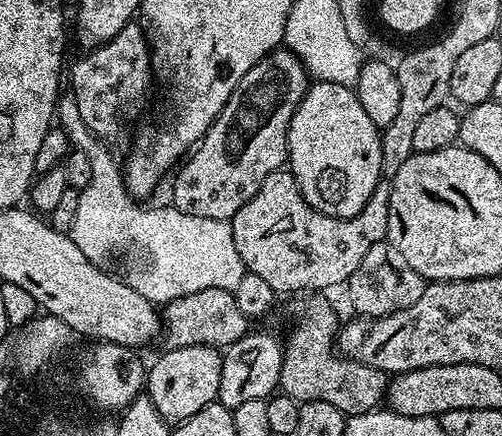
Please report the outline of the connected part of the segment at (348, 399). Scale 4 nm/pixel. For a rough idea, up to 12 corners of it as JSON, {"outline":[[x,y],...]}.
{"outline":[[326,297],[299,309],[282,349],[281,394],[375,410],[387,372],[336,353]]}

